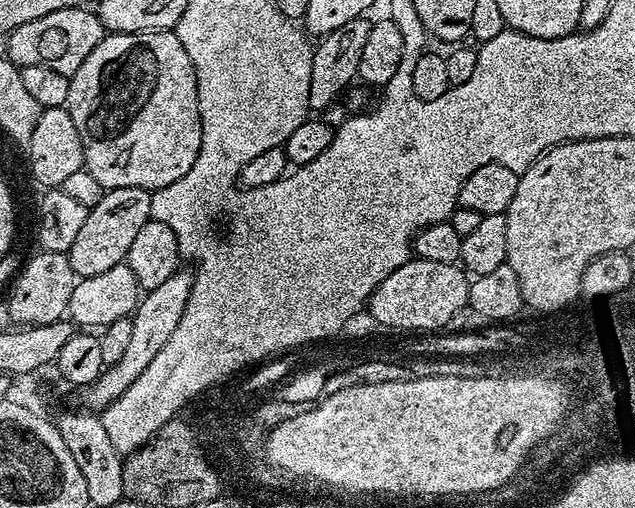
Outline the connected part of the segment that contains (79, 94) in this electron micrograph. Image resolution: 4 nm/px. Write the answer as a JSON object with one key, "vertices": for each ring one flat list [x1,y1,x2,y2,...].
{"vertices":[[151,30,141,34,113,34,105,33,103,40,82,60,78,72,70,76,70,96,67,107,70,117,74,119,74,124,78,128,78,137,82,139,82,152,84,153,84,169,102,184,105,190,114,188,142,188,143,190,161,190,166,188,166,184,174,184,174,180,182,180,190,168,194,168,194,160,198,160,198,148,202,148,202,120,198,112,198,80,196,79,196,69,186,52,182,48,180,37,170,30]]}

